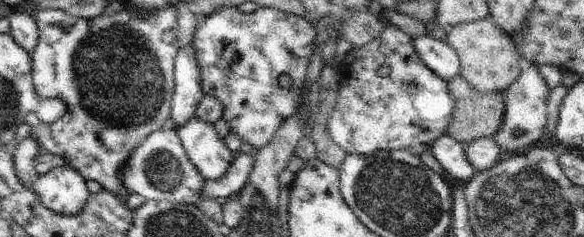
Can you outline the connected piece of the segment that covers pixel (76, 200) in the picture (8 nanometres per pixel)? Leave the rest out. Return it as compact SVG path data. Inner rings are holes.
M72 166L57 167L34 184L40 203L58 215L78 215L91 196L86 179Z

